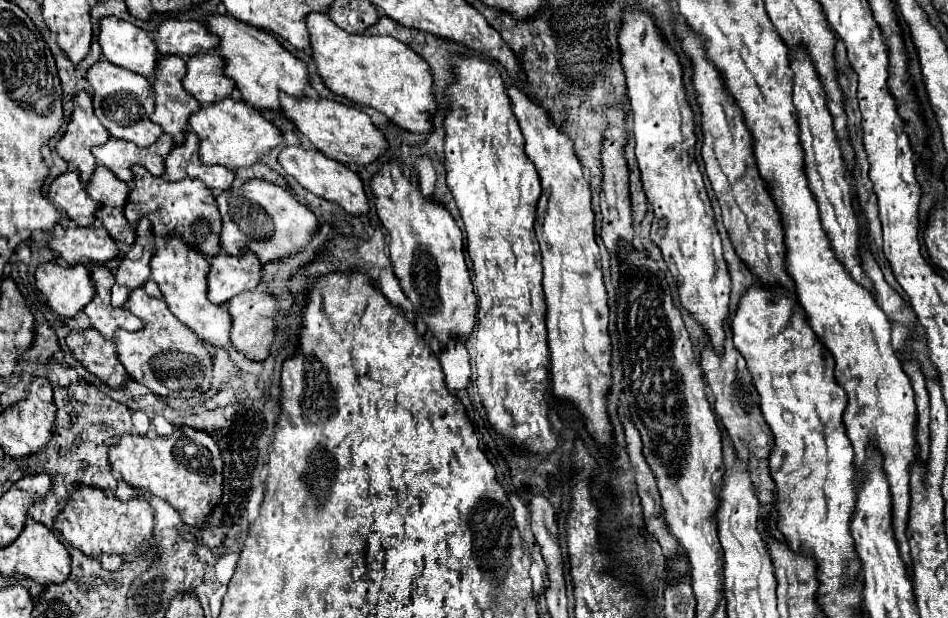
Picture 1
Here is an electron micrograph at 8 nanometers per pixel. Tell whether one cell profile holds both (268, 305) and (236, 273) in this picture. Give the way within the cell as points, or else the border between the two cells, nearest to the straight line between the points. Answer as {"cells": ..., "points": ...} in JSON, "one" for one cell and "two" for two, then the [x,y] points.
{"cells":"two","points":[[225,306],[233,297],[236,297],[237,295],[244,293],[245,291],[255,290],[257,287]]}

